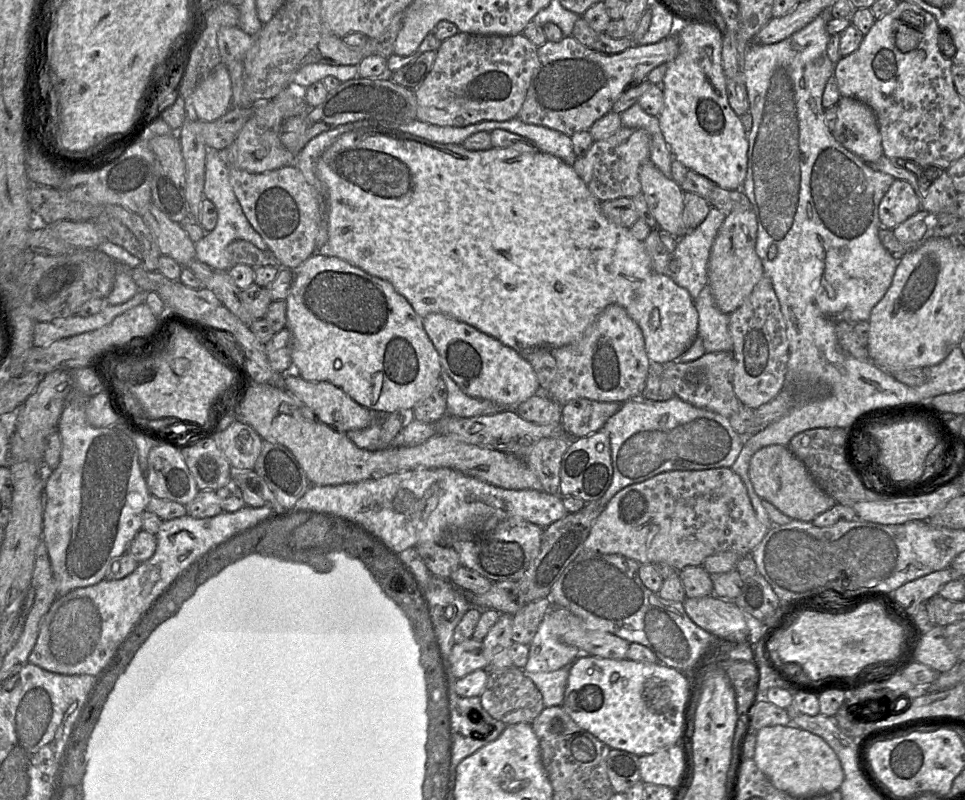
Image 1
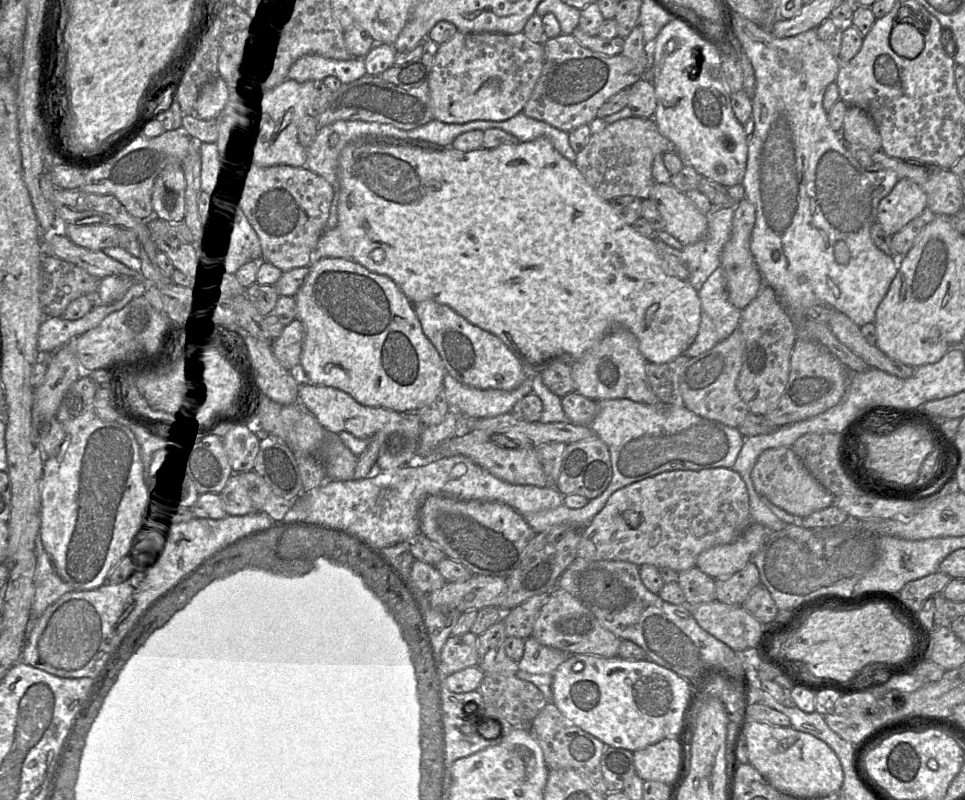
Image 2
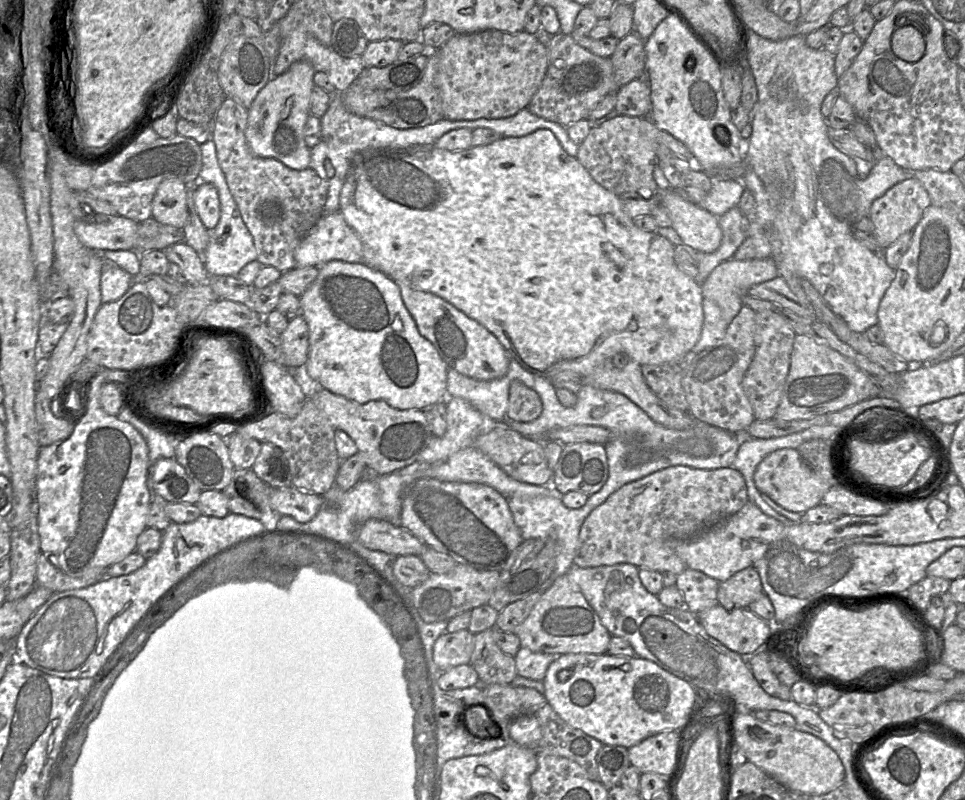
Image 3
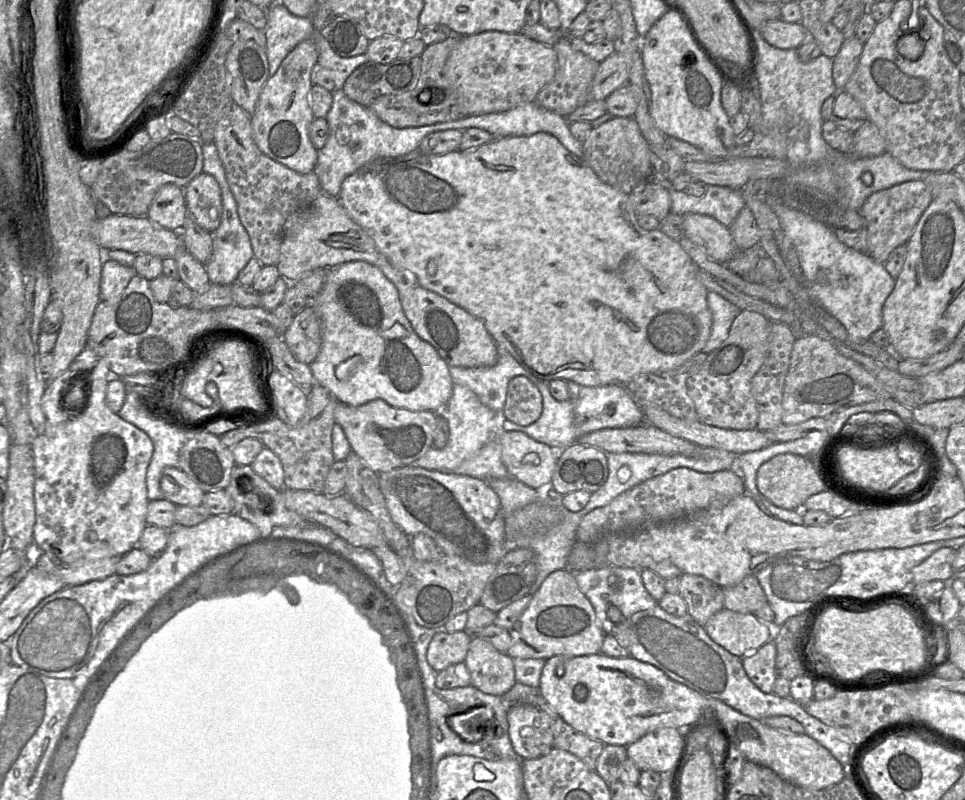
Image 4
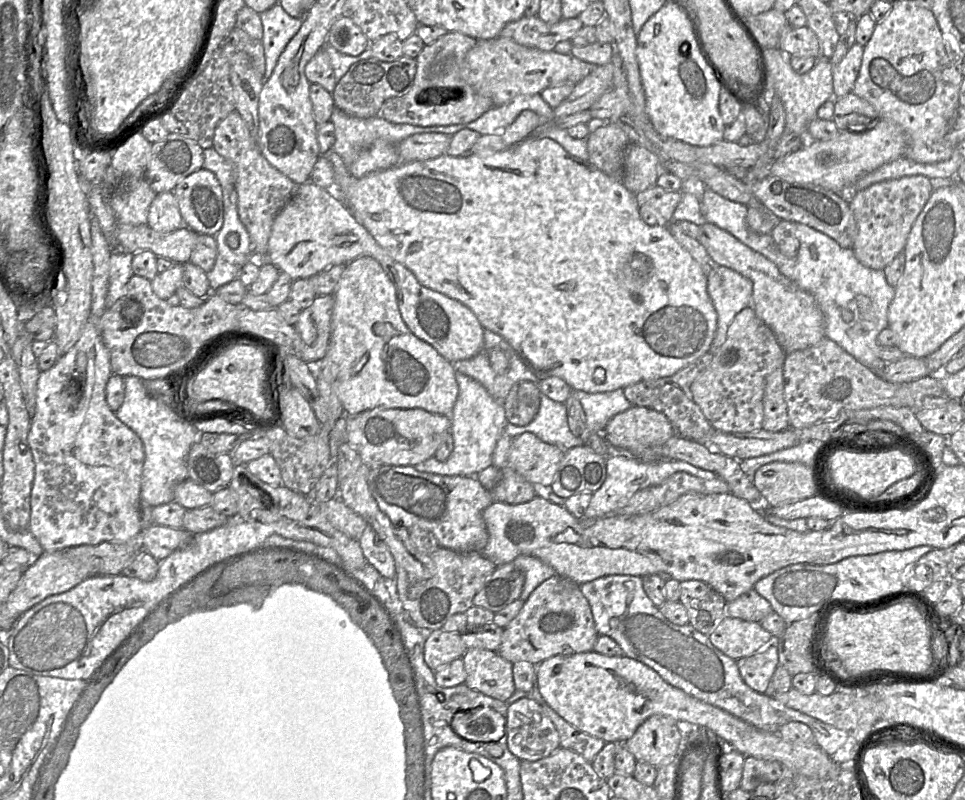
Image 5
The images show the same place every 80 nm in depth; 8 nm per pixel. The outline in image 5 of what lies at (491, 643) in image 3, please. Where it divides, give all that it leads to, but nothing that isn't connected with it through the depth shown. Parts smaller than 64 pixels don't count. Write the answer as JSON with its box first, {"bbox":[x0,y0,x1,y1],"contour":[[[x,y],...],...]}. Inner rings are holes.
{"bbox":[462,648,515,702],"contour":[[[471,648],[462,659],[467,674],[464,684],[470,689],[502,702],[515,692],[513,664],[496,651]]]}

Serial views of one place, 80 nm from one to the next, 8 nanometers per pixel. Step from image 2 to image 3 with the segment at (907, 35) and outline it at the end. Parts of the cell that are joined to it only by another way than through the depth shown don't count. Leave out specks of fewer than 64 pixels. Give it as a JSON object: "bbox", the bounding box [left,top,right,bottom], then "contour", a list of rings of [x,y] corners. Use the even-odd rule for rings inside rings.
{"bbox":[891,24,929,63],"contour":[[[929,24],[919,32],[911,25],[898,26],[892,35],[891,46],[894,54],[910,63],[919,61],[926,50],[925,37],[929,32]]]}

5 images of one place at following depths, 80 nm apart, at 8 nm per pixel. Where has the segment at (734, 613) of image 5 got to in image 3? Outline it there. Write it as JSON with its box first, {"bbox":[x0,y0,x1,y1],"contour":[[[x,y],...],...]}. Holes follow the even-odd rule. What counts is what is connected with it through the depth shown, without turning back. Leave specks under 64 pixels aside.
{"bbox":[718,566,764,610],"contour":[[[751,566],[719,582],[718,604],[727,610],[747,608],[764,594],[758,572]]]}

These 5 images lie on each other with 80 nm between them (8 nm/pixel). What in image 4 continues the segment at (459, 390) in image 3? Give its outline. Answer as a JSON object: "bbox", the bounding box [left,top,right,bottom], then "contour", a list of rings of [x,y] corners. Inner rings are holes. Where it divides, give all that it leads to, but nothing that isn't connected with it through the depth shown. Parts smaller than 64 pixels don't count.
{"bbox":[449,345,539,413],"contour":[[[496,345],[498,357],[493,366],[476,368],[449,366],[449,371],[455,385],[468,387],[485,406],[502,413],[511,379],[524,376],[535,385],[539,378],[525,369],[503,345]]]}

